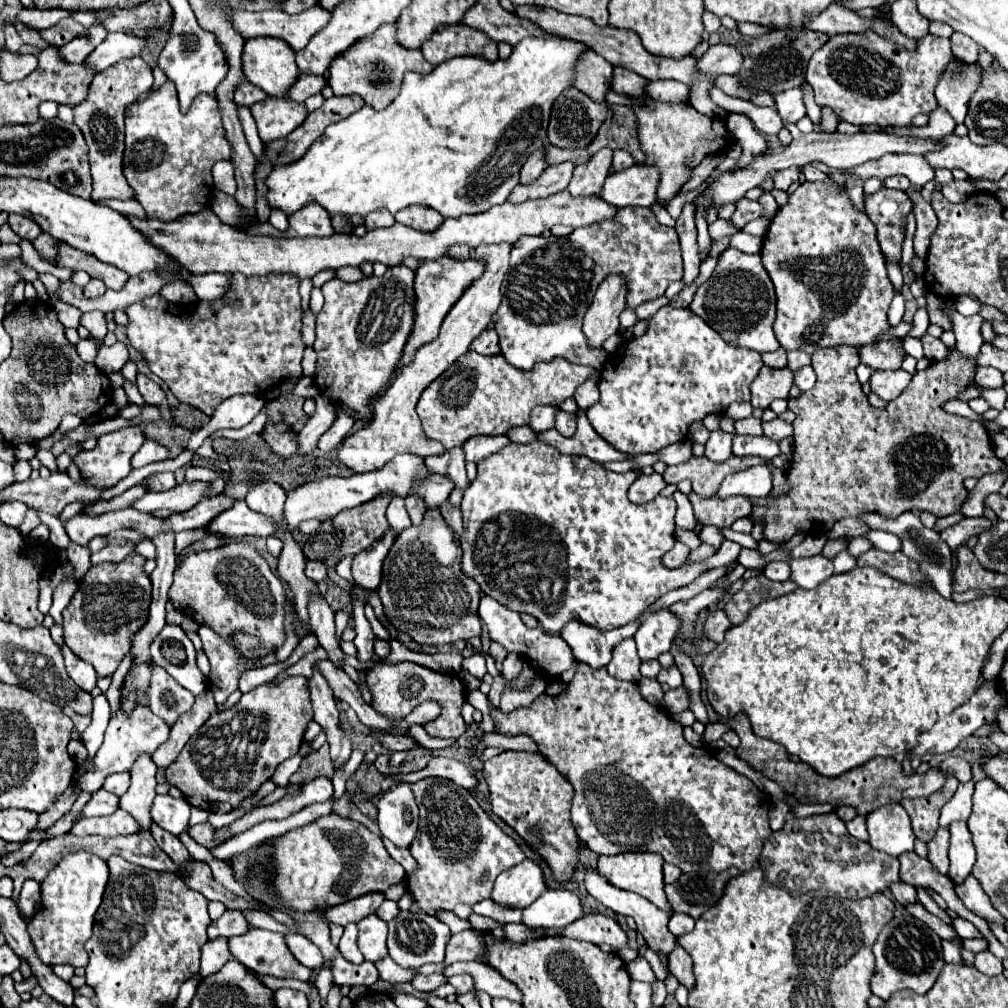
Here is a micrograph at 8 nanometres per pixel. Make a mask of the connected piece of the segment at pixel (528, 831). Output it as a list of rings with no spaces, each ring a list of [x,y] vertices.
[[[504,751],[484,761],[482,775],[488,783],[492,813],[510,825],[526,841],[526,845],[530,845],[532,851],[548,863],[558,883],[570,881],[580,859],[578,837],[570,823],[570,807],[574,797],[572,785],[552,763],[540,757],[540,753],[524,751]]]

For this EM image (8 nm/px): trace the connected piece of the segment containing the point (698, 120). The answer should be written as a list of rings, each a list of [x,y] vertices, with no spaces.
[[[614,67],[610,87],[616,93],[634,95],[634,97],[640,97],[642,101],[648,103],[648,107],[632,107],[632,109],[634,109],[634,113],[638,117],[640,145],[642,145],[642,151],[648,157],[644,165],[652,165],[652,167],[660,169],[662,179],[660,179],[660,185],[658,185],[658,199],[668,201],[678,193],[682,183],[690,179],[692,169],[706,155],[722,153],[732,145],[732,135],[728,133],[726,123],[722,119],[702,115],[688,103],[660,103],[660,101],[648,99],[644,95],[644,85],[646,83],[648,81],[638,77],[636,73],[632,73],[628,69],[622,69],[622,67]]]

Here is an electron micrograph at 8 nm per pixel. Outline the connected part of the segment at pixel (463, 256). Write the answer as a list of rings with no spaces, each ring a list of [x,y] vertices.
[[[452,245],[448,249],[448,257],[456,259],[456,261],[466,261],[472,257],[472,251],[468,249],[468,245]]]

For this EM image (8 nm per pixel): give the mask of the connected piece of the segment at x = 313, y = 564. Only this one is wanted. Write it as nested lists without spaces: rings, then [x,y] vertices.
[[[308,561],[308,563],[306,563],[306,575],[308,575],[312,581],[320,583],[320,581],[326,579],[326,565],[324,565],[322,561]]]

